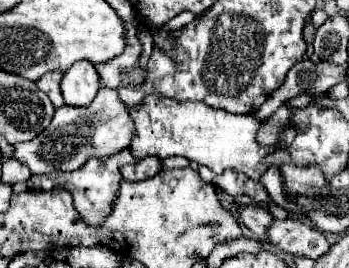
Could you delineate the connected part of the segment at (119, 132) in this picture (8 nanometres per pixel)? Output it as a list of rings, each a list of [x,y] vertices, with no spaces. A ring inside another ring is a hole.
[[[101,88],[95,100],[87,108],[79,106],[61,106],[55,110],[51,126],[27,142],[27,154],[23,164],[29,166],[33,174],[49,174],[53,170],[71,172],[81,168],[91,156],[111,156],[129,146],[133,136],[133,120],[127,114],[127,108],[121,100],[113,100],[113,88]],[[87,126],[87,136],[83,128]]]

